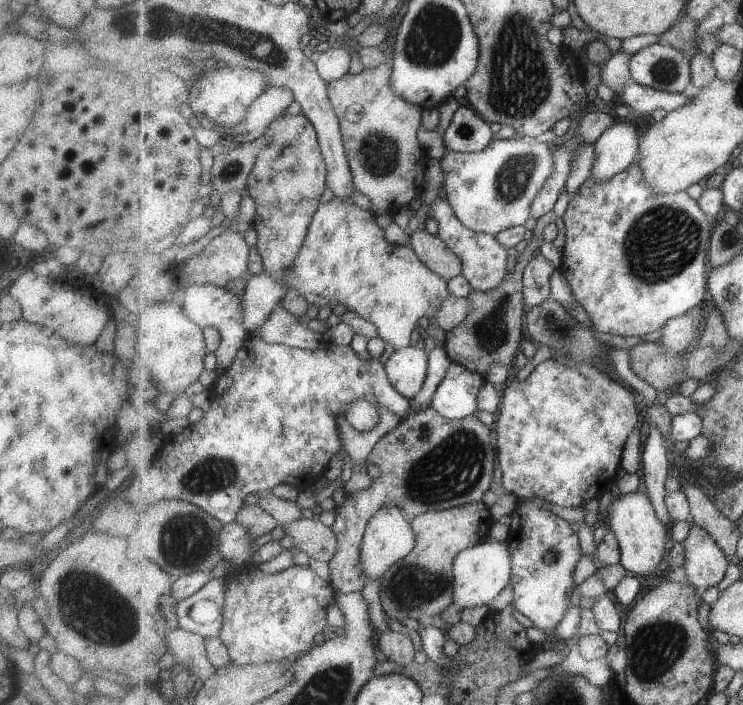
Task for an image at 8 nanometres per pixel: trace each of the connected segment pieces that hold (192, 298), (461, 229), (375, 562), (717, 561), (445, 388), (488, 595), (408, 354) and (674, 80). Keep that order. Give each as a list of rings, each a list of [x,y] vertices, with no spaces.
[[[199,284],[187,286],[179,292],[183,312],[187,317],[193,320],[200,328],[215,327],[221,332],[221,344],[215,350],[216,368],[223,368],[226,371],[239,350],[243,346],[243,342],[247,336],[245,324],[243,324],[243,300],[242,296],[230,293],[224,286],[215,286],[213,284]]]
[[[447,197],[436,198],[431,204],[428,212],[438,223],[437,232],[448,243],[449,248],[461,258],[462,275],[469,280],[469,284],[473,287],[473,291],[487,292],[487,290],[495,290],[503,280],[507,278],[507,256],[512,253],[505,248],[497,235],[477,232],[467,228],[460,218],[457,218],[453,206]]]
[[[395,504],[383,506],[369,520],[361,545],[361,566],[363,566],[365,578],[368,581],[381,579],[393,564],[405,558],[415,546],[416,534],[412,527],[412,521],[403,514],[403,510],[399,506],[395,506]]]
[[[691,522],[689,534],[682,544],[687,582],[710,596],[727,574],[727,554],[705,527],[694,522]]]
[[[452,362],[447,376],[435,391],[431,407],[449,419],[475,415],[479,410],[479,393],[485,383],[482,374]]]
[[[491,541],[462,550],[454,560],[455,575],[453,602],[461,606],[461,610],[486,607],[499,596],[513,578],[513,554],[509,550],[508,541]]]
[[[408,346],[393,352],[384,365],[393,386],[405,398],[413,399],[424,388],[430,358],[425,350]]]
[[[660,42],[643,47],[631,57],[632,78],[663,92],[693,90],[692,60],[687,54]]]

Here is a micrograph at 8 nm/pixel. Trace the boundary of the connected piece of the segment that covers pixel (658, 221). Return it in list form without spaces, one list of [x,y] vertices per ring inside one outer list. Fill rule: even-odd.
[[[637,162],[621,170],[619,174],[607,178],[605,182],[595,182],[593,176],[589,176],[577,194],[570,197],[569,208],[564,218],[565,225],[565,243],[562,250],[561,272],[565,277],[577,304],[583,308],[593,323],[593,329],[597,332],[607,332],[607,334],[616,334],[619,336],[639,336],[642,338],[653,338],[659,329],[671,320],[684,315],[687,310],[697,310],[709,297],[708,280],[709,280],[709,246],[715,228],[713,218],[705,214],[701,208],[700,202],[691,198],[686,190],[675,192],[675,194],[657,194],[653,186],[645,183],[645,174]]]

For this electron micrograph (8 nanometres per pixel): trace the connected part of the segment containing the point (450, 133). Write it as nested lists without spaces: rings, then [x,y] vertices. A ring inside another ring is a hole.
[[[462,106],[456,110],[442,137],[448,150],[457,152],[481,152],[493,140],[491,126],[479,118],[471,106]]]

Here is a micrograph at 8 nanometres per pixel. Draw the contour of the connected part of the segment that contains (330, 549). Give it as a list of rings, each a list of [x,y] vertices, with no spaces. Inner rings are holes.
[[[301,519],[297,522],[283,523],[285,535],[290,536],[293,545],[305,552],[313,560],[327,563],[337,554],[337,534],[332,527],[312,519]]]

